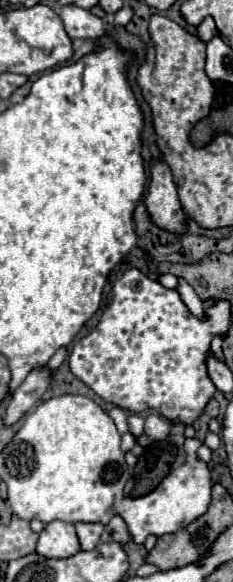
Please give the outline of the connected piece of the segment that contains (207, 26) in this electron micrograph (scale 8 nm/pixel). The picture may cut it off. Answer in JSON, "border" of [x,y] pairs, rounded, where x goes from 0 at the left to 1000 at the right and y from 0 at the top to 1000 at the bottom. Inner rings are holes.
{"border":[[[884,33],[850,43],[850,60],[867,70],[901,70],[918,60],[927,60],[927,43],[910,33]]]}

